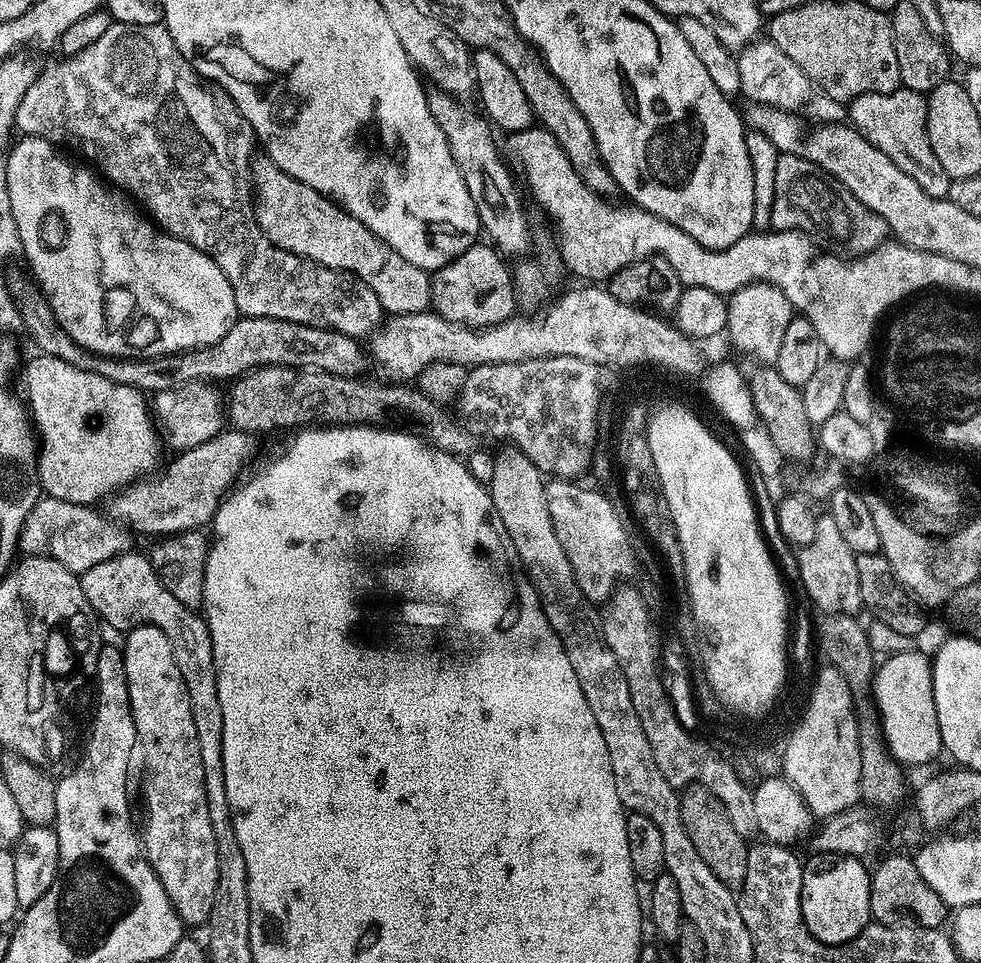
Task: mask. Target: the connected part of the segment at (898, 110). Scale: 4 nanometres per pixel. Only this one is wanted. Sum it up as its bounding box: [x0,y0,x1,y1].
[846,86,950,198]

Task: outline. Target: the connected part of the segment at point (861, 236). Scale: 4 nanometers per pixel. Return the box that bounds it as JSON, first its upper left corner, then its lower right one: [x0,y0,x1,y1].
[771,152,890,258]

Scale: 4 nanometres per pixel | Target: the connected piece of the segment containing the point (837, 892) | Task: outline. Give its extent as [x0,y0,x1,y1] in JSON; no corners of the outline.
[802,852,872,944]

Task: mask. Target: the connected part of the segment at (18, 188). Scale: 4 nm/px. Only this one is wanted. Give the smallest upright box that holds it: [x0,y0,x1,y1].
[2,135,238,358]

